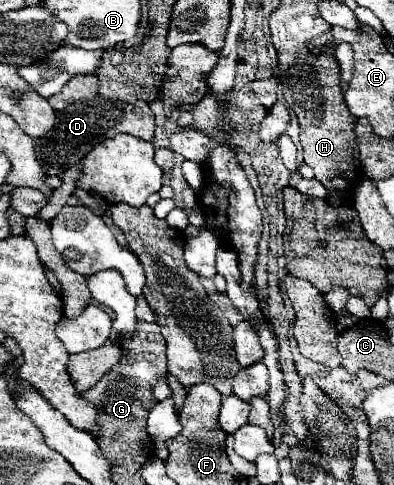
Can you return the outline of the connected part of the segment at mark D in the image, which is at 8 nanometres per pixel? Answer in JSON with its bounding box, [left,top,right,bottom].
[35,97,155,177]

